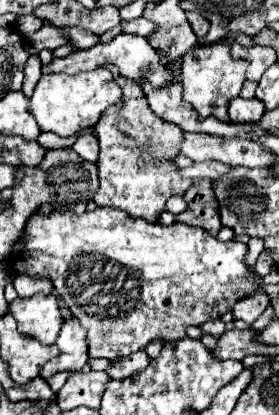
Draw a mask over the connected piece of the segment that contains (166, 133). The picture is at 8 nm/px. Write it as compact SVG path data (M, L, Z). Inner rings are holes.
M116 66L106 68L114 74L118 86L122 88L122 106L110 106L96 124L96 136L100 140L100 188L94 194L94 202L96 206L120 208L134 218L156 222L166 210L166 200L176 194L182 196L190 186L190 180L182 178L178 166L170 162L178 156L182 130L170 122L164 122L150 110L138 82L120 76Z

